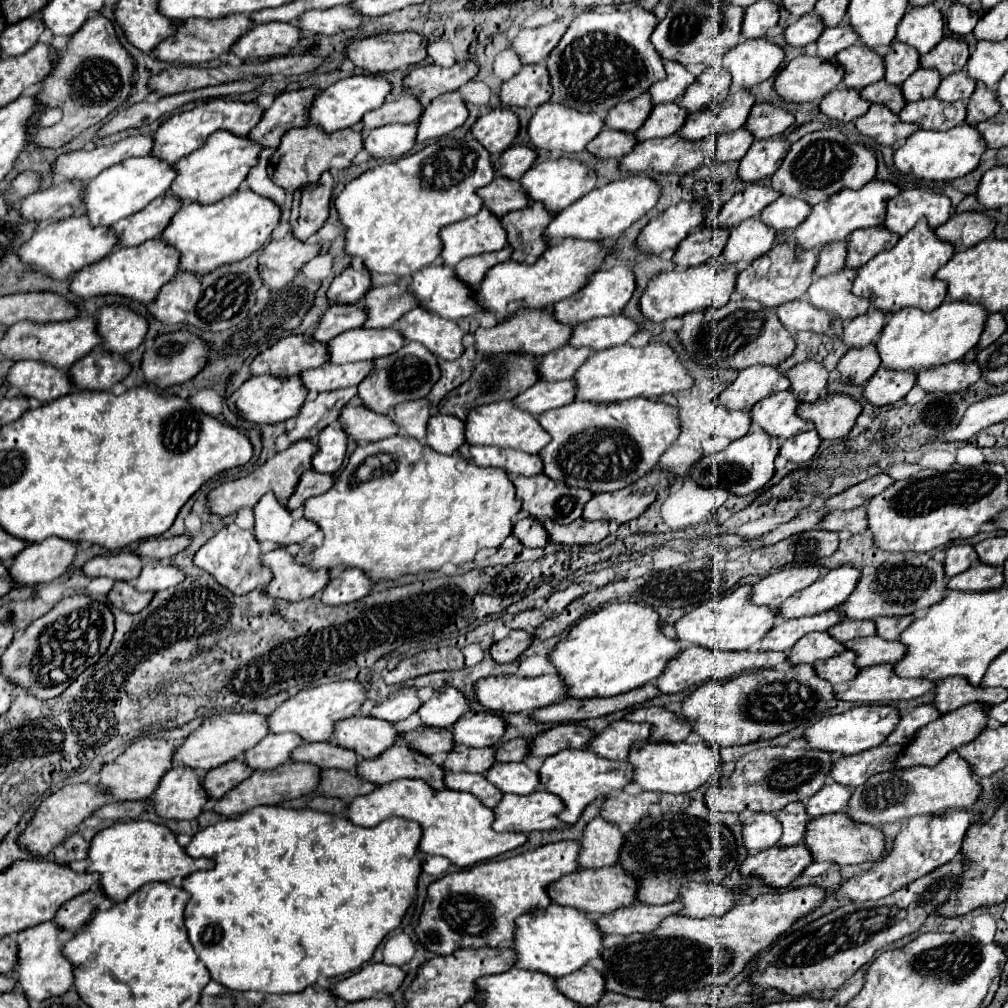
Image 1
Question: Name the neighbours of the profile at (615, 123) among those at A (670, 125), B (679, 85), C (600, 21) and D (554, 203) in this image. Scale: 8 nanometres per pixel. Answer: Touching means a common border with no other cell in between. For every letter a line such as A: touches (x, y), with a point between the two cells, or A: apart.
A: touches (644, 121)
B: touches (650, 98)
C: touches (625, 102)
D: apart

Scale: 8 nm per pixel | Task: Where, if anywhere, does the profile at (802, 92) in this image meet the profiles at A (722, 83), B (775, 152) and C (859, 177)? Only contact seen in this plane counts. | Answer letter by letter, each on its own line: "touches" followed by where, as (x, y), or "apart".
A: apart
B: apart
C: apart

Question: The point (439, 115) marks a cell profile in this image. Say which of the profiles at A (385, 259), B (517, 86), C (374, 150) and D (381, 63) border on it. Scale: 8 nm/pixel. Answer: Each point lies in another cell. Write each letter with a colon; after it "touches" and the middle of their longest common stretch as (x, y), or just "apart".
A: touches (436, 138)
B: apart
C: touches (415, 132)
D: apart

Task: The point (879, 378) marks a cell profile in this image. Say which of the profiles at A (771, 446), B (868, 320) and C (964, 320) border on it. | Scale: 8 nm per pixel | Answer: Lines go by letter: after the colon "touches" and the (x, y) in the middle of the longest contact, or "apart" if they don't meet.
A: apart
B: apart
C: touches (897, 370)

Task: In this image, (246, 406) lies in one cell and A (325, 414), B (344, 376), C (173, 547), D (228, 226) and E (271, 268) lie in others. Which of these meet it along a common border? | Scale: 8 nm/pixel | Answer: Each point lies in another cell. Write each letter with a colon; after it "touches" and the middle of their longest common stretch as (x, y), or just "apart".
A: touches (299, 408)
B: touches (302, 383)
C: apart
D: apart
E: apart

